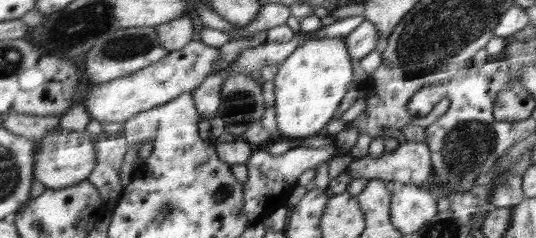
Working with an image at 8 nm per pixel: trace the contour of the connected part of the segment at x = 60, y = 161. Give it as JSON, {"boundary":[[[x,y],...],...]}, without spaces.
{"boundary":[[[57,127],[45,138],[39,139],[37,143],[41,147],[41,154],[37,160],[36,180],[45,184],[46,188],[60,190],[85,181],[87,176],[91,174],[93,165],[97,164],[94,142],[91,134],[87,131],[69,132],[65,128],[61,130],[60,127]]]}

